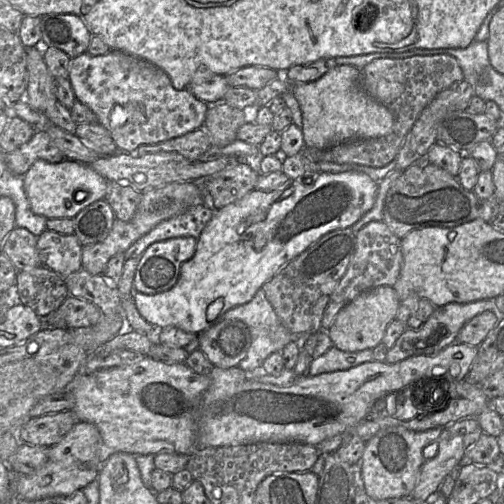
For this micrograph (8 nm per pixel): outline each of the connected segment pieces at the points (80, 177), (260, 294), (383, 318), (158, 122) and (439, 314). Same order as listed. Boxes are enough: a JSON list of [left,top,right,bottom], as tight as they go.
[[24,159,109,219],[223,288,310,372],[327,286,401,352],[68,50,211,152],[386,299,495,364]]

